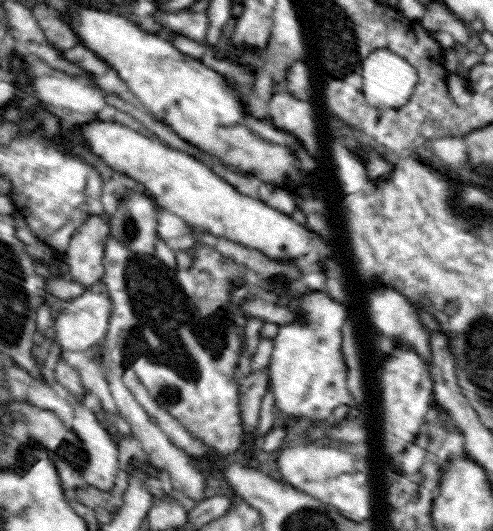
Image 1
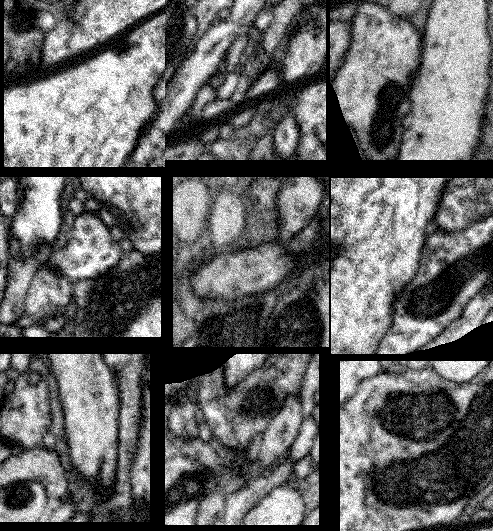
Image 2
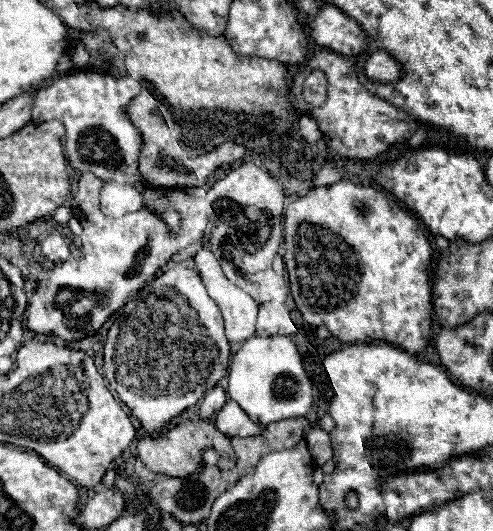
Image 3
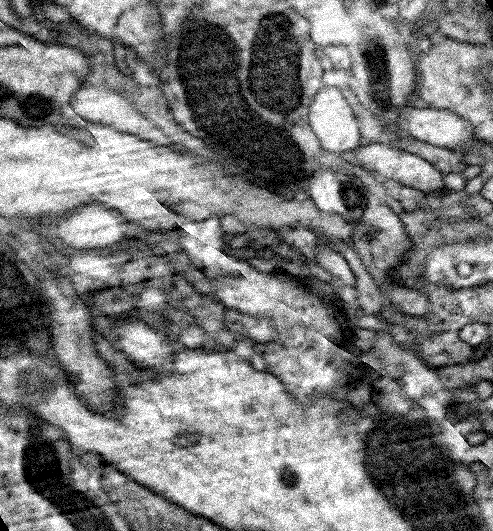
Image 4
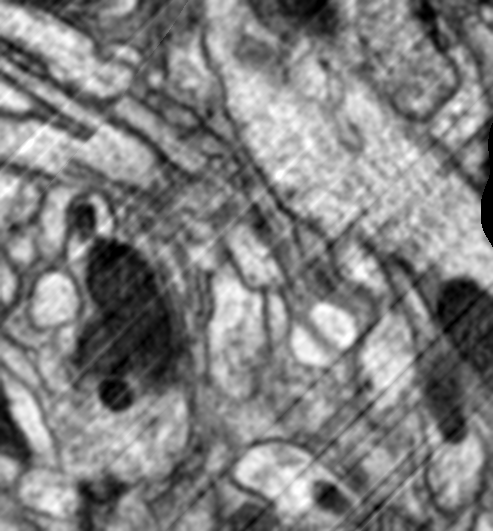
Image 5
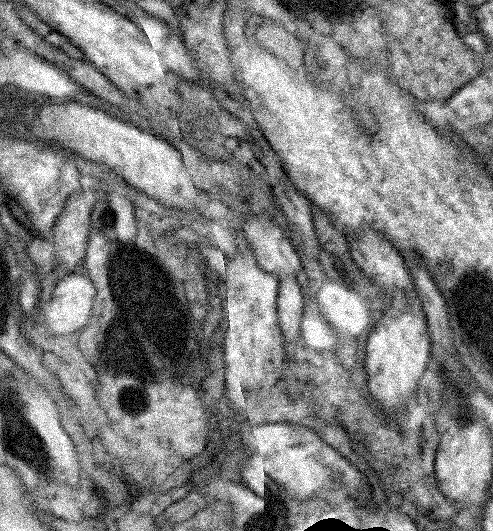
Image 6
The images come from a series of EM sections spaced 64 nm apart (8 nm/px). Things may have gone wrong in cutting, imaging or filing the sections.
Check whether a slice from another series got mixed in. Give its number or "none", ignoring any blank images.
3

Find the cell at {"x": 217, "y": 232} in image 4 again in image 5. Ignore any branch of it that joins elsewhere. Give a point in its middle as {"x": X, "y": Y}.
{"x": 237, "y": 334}

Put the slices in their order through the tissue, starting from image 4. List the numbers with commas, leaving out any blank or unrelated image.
4, 2, 5, 6, 1

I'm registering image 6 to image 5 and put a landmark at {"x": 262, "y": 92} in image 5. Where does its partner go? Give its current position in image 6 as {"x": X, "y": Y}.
{"x": 280, "y": 73}

